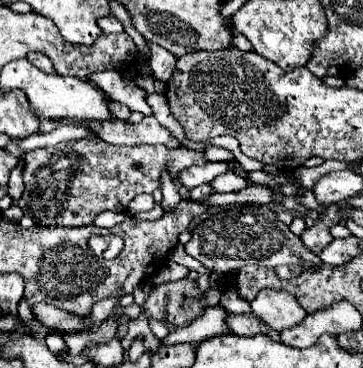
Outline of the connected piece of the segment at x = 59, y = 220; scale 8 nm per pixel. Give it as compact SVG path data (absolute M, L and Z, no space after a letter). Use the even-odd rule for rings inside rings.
M99 138L59 142L57 146L37 148L23 156L25 190L19 206L25 216L41 226L87 226L103 210L125 212L137 194L153 194L161 188L165 168L169 168L181 198L187 200L189 188L179 182L179 174L201 164L205 164L203 152L185 146L175 150L163 146L111 146Z

